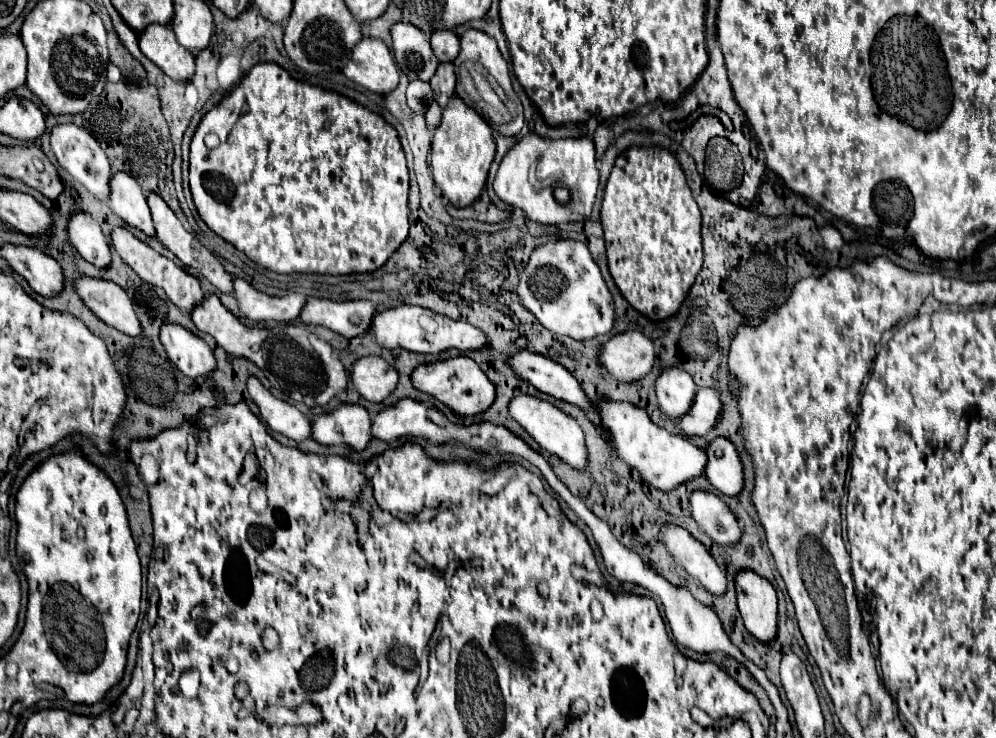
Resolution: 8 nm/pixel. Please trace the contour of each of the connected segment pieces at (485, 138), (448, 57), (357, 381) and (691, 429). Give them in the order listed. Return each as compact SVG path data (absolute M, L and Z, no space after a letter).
M452 96L448 100L448 106L444 108L440 126L436 128L430 152L430 168L434 182L442 190L442 194L450 200L452 206L466 208L480 196L494 154L496 142L492 136L492 128L476 114L474 108L466 106L462 98Z
M452 30L432 34L432 50L440 62L452 62L460 52L460 40Z
M380 356L358 358L350 368L350 380L368 402L382 402L398 384L398 372Z
M702 388L702 390L696 392L692 408L684 416L678 416L678 420L672 420L672 424L678 428L678 432L682 436L704 436L708 432L708 428L716 424L718 414L720 414L720 400L718 400L718 396L714 394L714 390Z

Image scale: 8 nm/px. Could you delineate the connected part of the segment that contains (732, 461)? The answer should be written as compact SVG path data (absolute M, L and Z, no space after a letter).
M714 438L704 448L708 462L704 476L710 484L726 496L734 496L742 490L742 464L734 450L734 444L728 438Z

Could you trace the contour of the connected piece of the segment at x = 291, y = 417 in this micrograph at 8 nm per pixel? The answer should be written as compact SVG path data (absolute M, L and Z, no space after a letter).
M248 376L248 394L260 410L260 416L274 432L296 442L310 436L310 420L292 404L276 398L256 376Z

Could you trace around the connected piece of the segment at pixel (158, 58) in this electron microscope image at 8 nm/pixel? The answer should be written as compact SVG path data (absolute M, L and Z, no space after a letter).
M150 24L140 34L140 50L176 82L190 80L194 74L194 56L178 44L170 24Z

